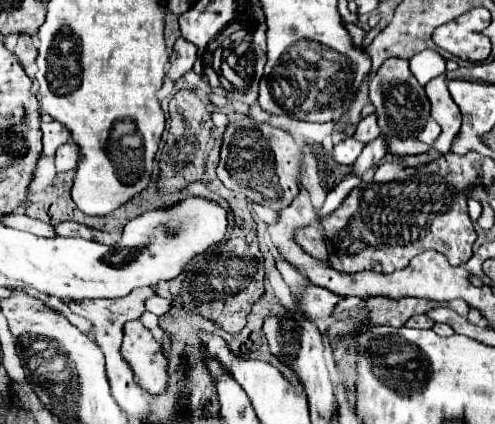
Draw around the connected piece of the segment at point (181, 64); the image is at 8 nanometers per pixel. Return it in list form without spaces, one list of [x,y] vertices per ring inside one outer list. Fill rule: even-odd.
[[[178,38],[176,44],[174,44],[174,50],[170,54],[170,68],[168,68],[168,74],[166,74],[168,80],[178,80],[188,70],[192,70],[194,60],[196,60],[196,52],[198,52],[198,48],[194,48],[194,44]]]

